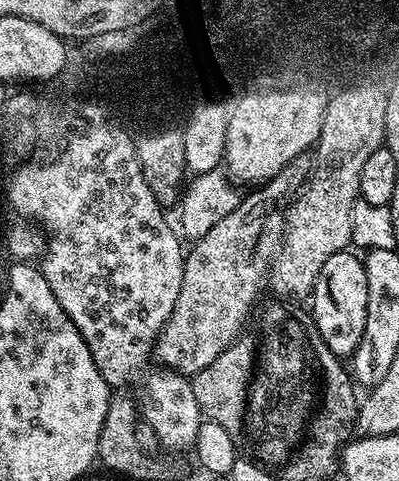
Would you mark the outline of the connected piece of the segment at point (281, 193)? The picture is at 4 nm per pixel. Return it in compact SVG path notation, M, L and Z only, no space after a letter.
M311 150L298 153L298 157L294 157L281 171L269 179L268 182L259 184L249 195L245 194L234 209L230 209L230 213L226 213L226 217L222 217L222 221L218 221L218 225L214 225L214 229L210 229L210 233L206 233L206 237L195 240L187 248L184 256L184 276L182 277L182 289L178 293L178 301L174 305L174 309L170 313L170 317L166 321L166 325L160 330L160 336L156 338L156 346L154 348L154 355L157 360L161 359L165 368L173 371L179 371L181 375L189 377L198 374L202 369L206 369L206 365L211 365L218 357L218 353L222 353L227 349L236 339L237 335L244 330L246 324L250 319L250 312L253 310L252 302L256 299L256 294L260 291L260 286L265 286L266 280L270 275L270 268L276 259L276 255L280 251L280 245L284 241L284 217L289 207L292 205L292 200L296 198L298 192L307 184L308 177L312 173L312 164L314 162L314 155Z

